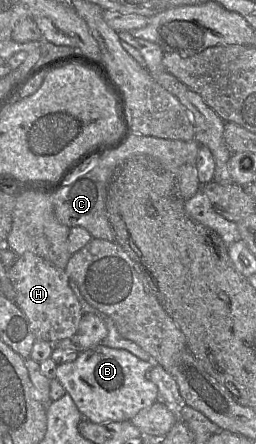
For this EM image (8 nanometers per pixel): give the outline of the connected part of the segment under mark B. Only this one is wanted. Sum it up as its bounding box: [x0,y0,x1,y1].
[55,344,158,423]

